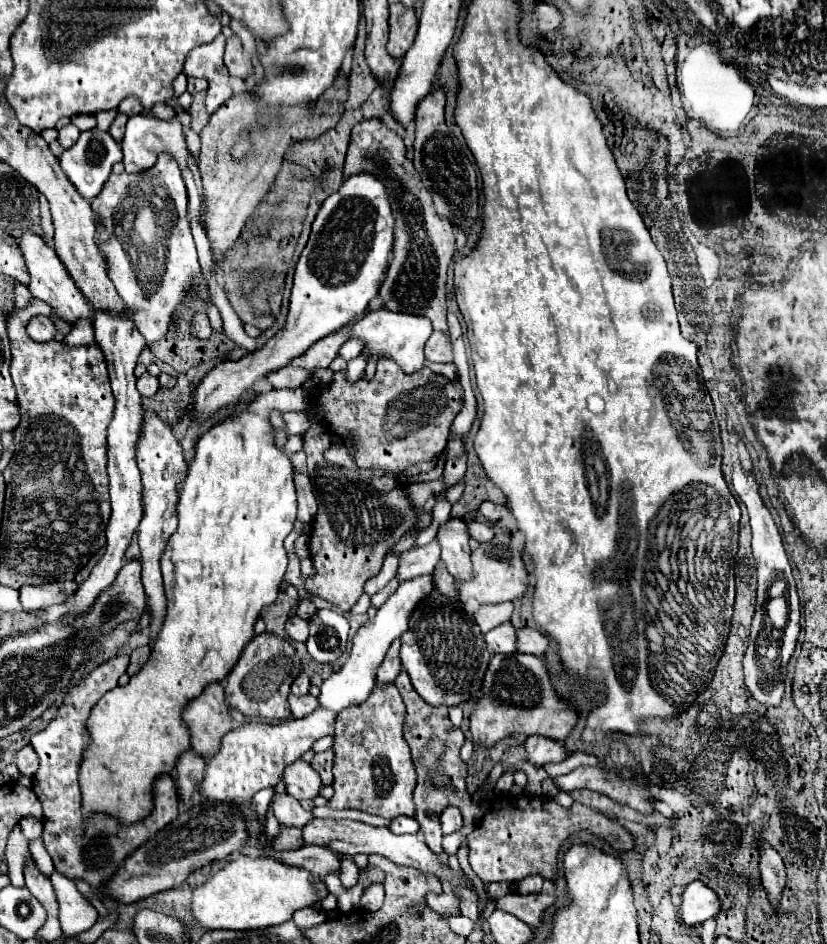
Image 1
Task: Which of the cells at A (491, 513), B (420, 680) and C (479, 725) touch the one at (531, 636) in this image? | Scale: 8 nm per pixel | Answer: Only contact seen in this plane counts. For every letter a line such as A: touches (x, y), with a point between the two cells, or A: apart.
A: apart
B: apart
C: touches (528, 653)

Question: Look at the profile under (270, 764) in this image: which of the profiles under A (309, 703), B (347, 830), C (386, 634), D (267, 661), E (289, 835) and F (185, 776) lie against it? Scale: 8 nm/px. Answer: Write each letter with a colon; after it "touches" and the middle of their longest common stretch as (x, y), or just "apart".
A: touches (304, 715)
B: apart
C: touches (327, 710)
D: touches (269, 722)
E: apart
F: touches (200, 780)

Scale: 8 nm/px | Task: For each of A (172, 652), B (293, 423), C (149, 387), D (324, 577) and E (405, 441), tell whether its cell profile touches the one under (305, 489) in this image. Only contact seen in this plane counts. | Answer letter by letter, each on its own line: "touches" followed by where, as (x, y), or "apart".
A: touches (295, 493)
B: apart
C: apart
D: touches (314, 496)
E: apart

